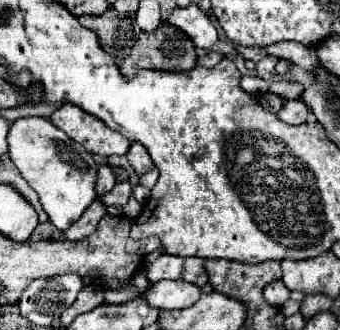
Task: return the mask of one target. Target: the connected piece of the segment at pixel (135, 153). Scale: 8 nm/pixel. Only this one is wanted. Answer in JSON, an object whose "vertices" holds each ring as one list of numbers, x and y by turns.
{"vertices":[[131,143,125,157,129,159,129,165,135,169,137,175,143,175,143,173,147,173,147,171,151,171,155,167,149,153,147,153,147,149,141,143]]}

